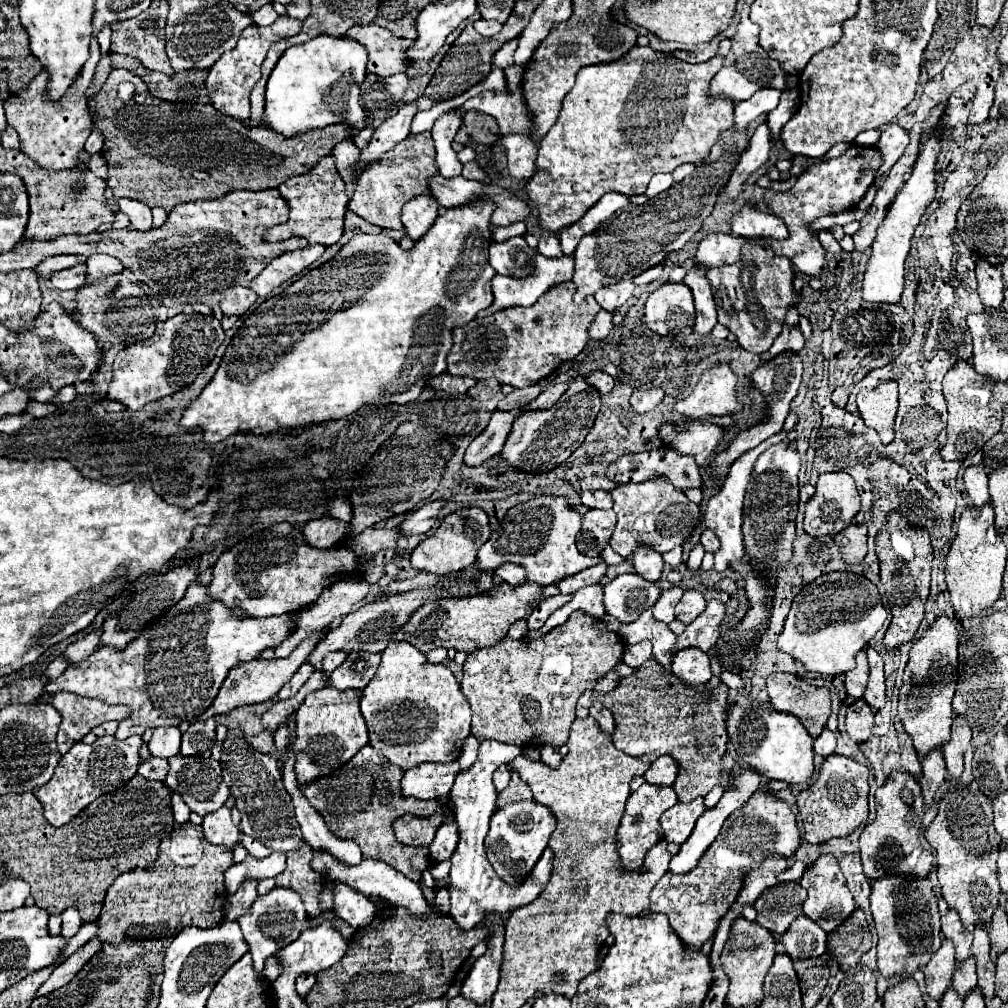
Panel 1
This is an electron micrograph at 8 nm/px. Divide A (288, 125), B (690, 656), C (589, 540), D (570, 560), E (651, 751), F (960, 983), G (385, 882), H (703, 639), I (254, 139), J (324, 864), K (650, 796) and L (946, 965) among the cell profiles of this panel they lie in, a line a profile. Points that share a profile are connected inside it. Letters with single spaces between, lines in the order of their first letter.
A
B
C
D
E
F
G J
H
I
K
L

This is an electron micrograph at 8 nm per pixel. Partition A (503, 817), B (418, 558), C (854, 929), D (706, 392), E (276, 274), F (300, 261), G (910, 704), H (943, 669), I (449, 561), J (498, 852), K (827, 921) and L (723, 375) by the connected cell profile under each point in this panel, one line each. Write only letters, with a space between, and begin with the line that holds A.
A J
B I
C
D L
E F
G H
K

